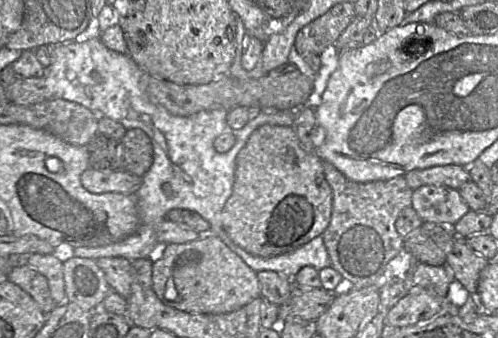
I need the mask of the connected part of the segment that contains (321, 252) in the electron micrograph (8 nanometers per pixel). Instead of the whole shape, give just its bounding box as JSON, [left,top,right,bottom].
[44,38,331,279]

